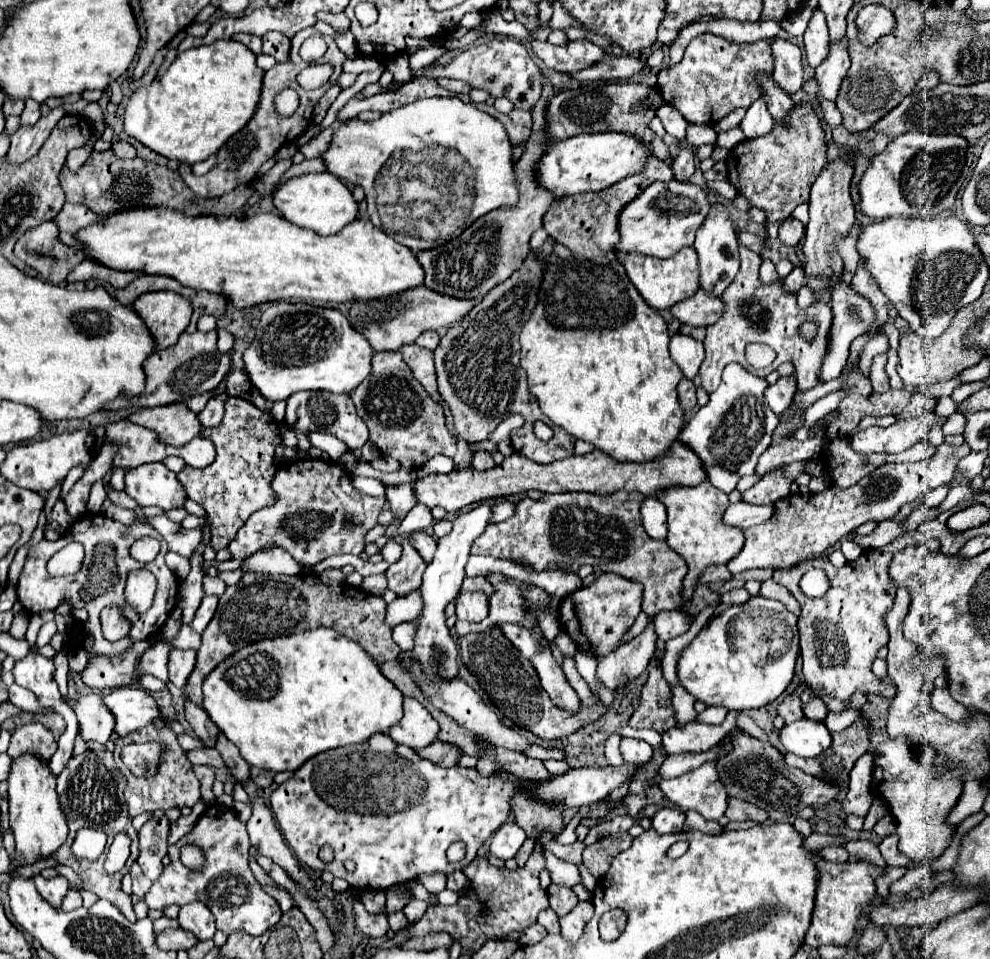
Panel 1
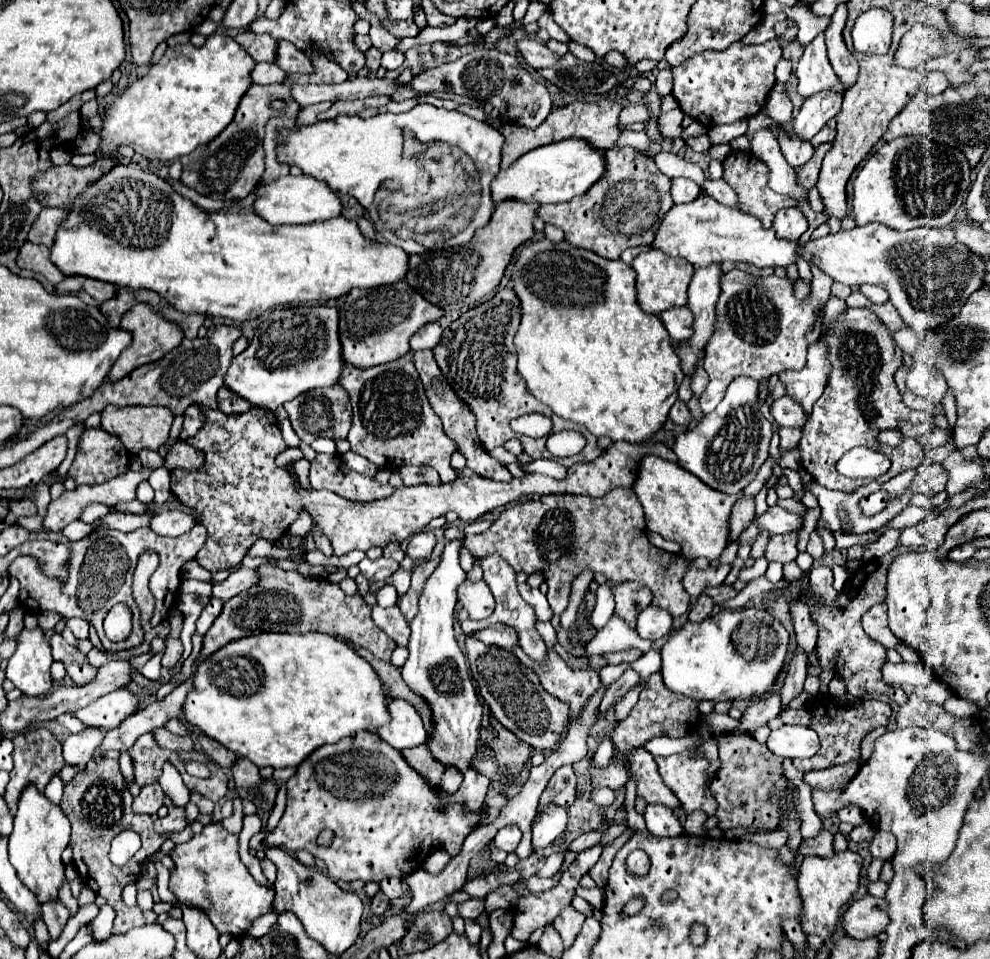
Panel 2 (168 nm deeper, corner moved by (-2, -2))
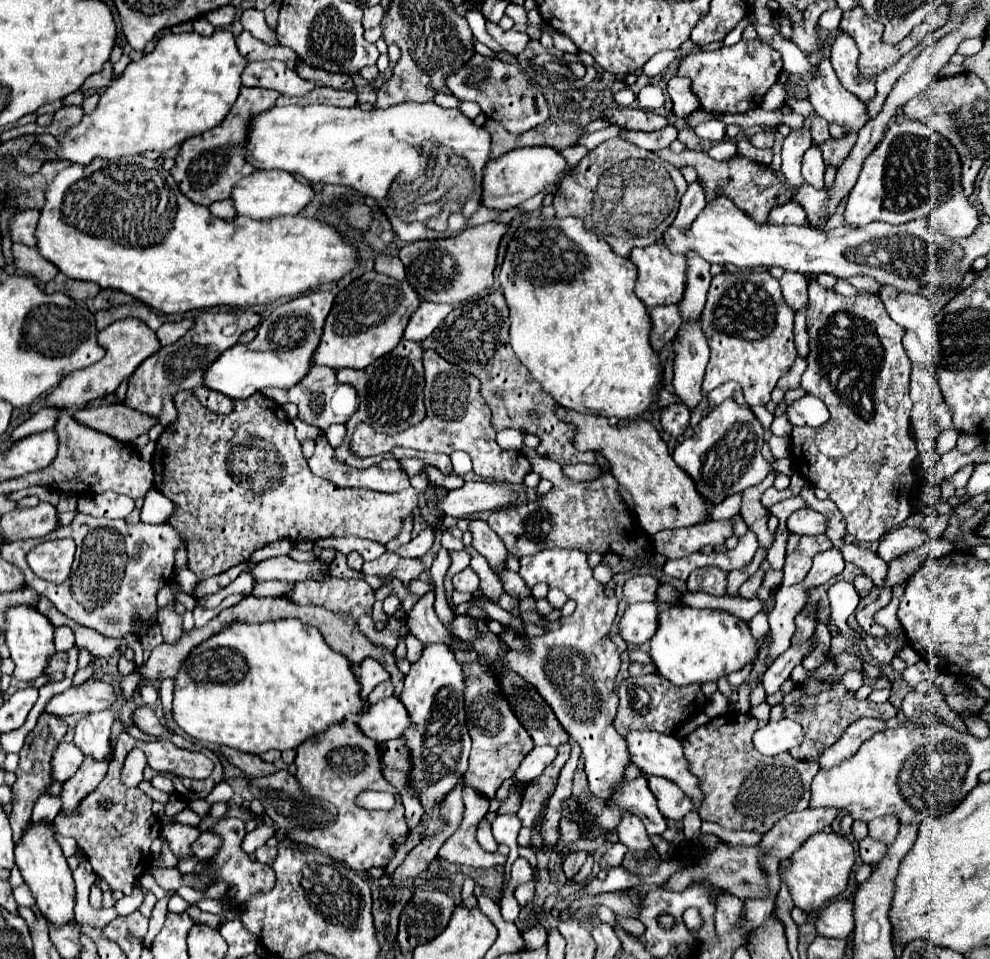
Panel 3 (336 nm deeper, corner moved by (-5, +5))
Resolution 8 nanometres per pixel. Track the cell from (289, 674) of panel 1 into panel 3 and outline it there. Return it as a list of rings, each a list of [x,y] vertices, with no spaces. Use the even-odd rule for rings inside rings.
[[[285,619],[285,621],[265,621],[265,623],[241,623],[241,625],[231,625],[227,629],[223,629],[221,633],[213,635],[211,639],[203,641],[201,645],[197,645],[191,655],[185,659],[185,665],[181,667],[181,671],[175,677],[175,701],[173,701],[173,715],[177,725],[191,737],[195,737],[197,741],[209,741],[215,745],[227,745],[245,753],[253,753],[253,755],[261,755],[265,751],[289,751],[289,749],[297,749],[305,739],[317,735],[317,733],[325,733],[331,725],[341,723],[343,719],[351,717],[351,715],[363,715],[369,711],[369,703],[361,697],[361,683],[357,679],[357,675],[351,669],[351,661],[331,649],[321,631],[315,629],[313,625],[307,625],[299,619]]]

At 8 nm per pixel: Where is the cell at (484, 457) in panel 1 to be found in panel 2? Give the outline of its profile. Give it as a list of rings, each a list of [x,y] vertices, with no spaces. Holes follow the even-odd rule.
[[[422,350],[422,352],[414,352],[414,364],[416,364],[416,370],[422,378],[422,384],[424,384],[424,390],[426,390],[426,396],[434,408],[434,412],[442,418],[442,426],[444,426],[444,432],[450,440],[456,442],[456,450],[464,454],[464,458],[468,460],[468,468],[472,472],[476,472],[478,476],[484,476],[484,478],[490,478],[490,480],[496,480],[496,482],[510,482],[512,480],[512,474],[508,472],[508,468],[504,464],[500,464],[496,458],[492,458],[480,444],[478,440],[478,434],[476,434],[476,416],[470,412],[470,408],[456,396],[456,392],[450,388],[450,384],[446,382],[444,374],[440,372],[434,356],[432,356],[432,350]]]

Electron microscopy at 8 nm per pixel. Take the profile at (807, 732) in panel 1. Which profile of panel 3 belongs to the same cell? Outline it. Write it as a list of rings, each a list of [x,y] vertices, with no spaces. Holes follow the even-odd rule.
[[[781,719],[781,721],[769,721],[763,729],[759,729],[753,735],[753,745],[763,755],[779,755],[783,751],[791,751],[793,747],[801,745],[805,739],[803,727],[797,721]]]

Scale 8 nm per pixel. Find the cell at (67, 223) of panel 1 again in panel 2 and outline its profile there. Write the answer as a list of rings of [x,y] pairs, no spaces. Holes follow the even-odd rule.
[[[44,208],[36,222],[32,224],[30,232],[28,232],[28,240],[34,244],[44,244],[44,246],[52,246],[54,244],[54,232],[62,220],[62,216],[66,216],[64,208]]]

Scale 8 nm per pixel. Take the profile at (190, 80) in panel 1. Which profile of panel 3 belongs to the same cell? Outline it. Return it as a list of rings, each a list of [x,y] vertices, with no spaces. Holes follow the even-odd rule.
[[[215,29],[211,37],[203,37],[199,33],[165,35],[149,55],[129,63],[127,69],[117,79],[113,79],[113,83],[101,95],[97,109],[91,115],[83,115],[81,123],[71,127],[67,135],[59,139],[57,149],[47,149],[39,155],[17,155],[17,169],[23,173],[35,173],[47,159],[67,159],[71,163],[87,165],[95,157],[113,159],[121,155],[139,155],[143,151],[165,153],[181,145],[185,139],[201,135],[205,129],[217,127],[225,119],[239,95],[241,73],[247,63],[249,61],[241,57],[237,49],[235,36],[227,29]]]

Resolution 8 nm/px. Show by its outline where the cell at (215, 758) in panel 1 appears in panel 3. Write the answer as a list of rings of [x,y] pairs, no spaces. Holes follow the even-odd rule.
[[[147,705],[139,707],[139,709],[133,713],[133,721],[135,721],[135,725],[137,725],[141,731],[145,731],[145,733],[149,733],[149,735],[153,735],[153,737],[161,737],[163,733],[169,731],[165,725],[161,725],[161,721],[159,721],[157,715],[155,715],[155,711],[149,709]]]

